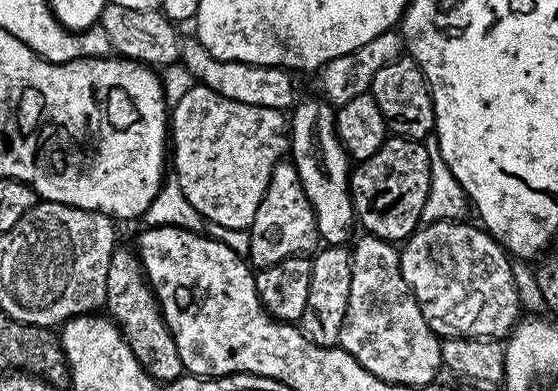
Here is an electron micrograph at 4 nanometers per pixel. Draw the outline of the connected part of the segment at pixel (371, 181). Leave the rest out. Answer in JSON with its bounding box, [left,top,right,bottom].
[349,136,431,242]

